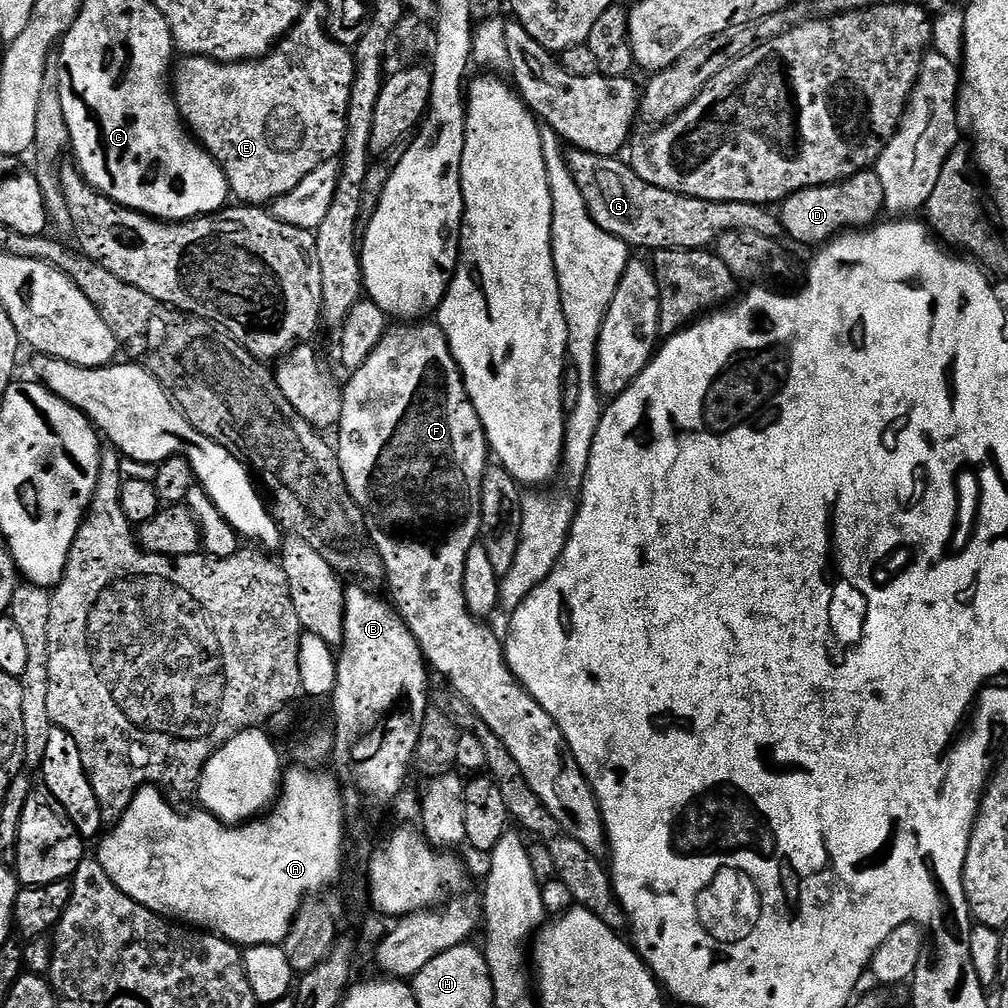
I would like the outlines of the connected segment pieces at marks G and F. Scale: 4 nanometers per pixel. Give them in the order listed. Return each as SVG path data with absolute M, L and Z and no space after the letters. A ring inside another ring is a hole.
M572 148L566 159L592 221L606 230L606 234L633 249L708 250L728 232L757 232L771 240L781 235L779 215L759 204L710 202L680 196L677 192L650 186L650 182L642 182L642 178L638 178L631 166L625 161L623 164L620 158L600 157L578 148Z
M404 322L399 326L401 328L389 327L374 348L374 354L349 375L352 377L348 385L343 385L342 414L334 439L342 478L354 502L364 511L372 544L386 569L386 584L393 588L391 599L414 634L429 669L435 675L437 672L445 676L452 683L451 691L461 696L480 715L482 722L502 738L502 746L510 750L510 758L518 762L522 778L530 782L530 790L538 794L538 802L546 806L550 818L554 818L570 838L586 846L590 854L607 857L608 835L600 804L568 749L562 730L512 675L501 637L499 640L484 625L487 623L473 616L466 606L466 554L470 554L482 536L480 500L486 491L484 475L488 472L490 449L482 422L468 401L464 375L439 323Z

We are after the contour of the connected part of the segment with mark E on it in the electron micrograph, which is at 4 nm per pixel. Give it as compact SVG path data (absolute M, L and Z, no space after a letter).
M305 11L300 21L292 28L291 32L280 41L266 56L254 61L240 61L237 64L226 64L223 61L211 60L204 56L181 57L172 72L172 93L176 108L181 114L189 133L198 141L204 151L215 158L220 164L220 169L226 174L228 186L233 197L236 196L244 206L270 206L278 198L290 194L306 174L318 170L325 160L335 160L344 151L344 139L348 133L348 107L352 94L352 83L356 77L356 58L349 49L343 48L328 37L328 29L319 11Z

